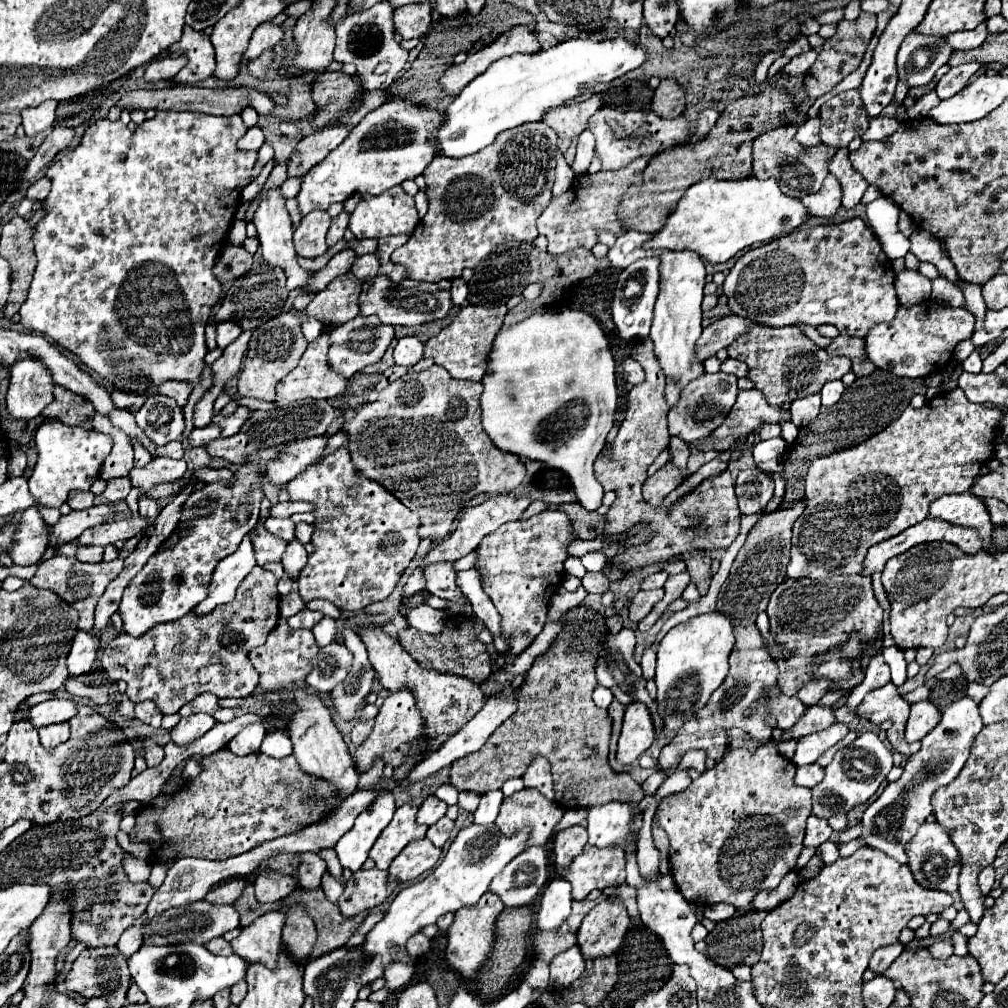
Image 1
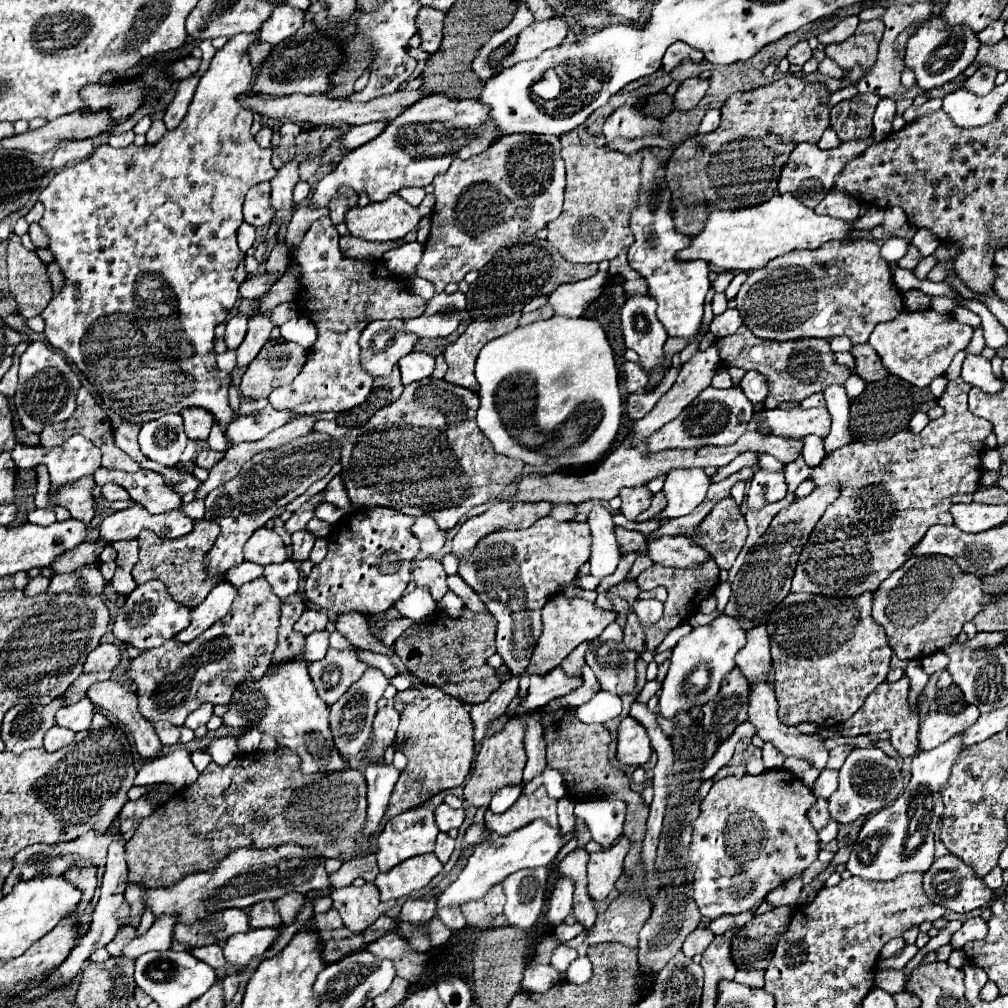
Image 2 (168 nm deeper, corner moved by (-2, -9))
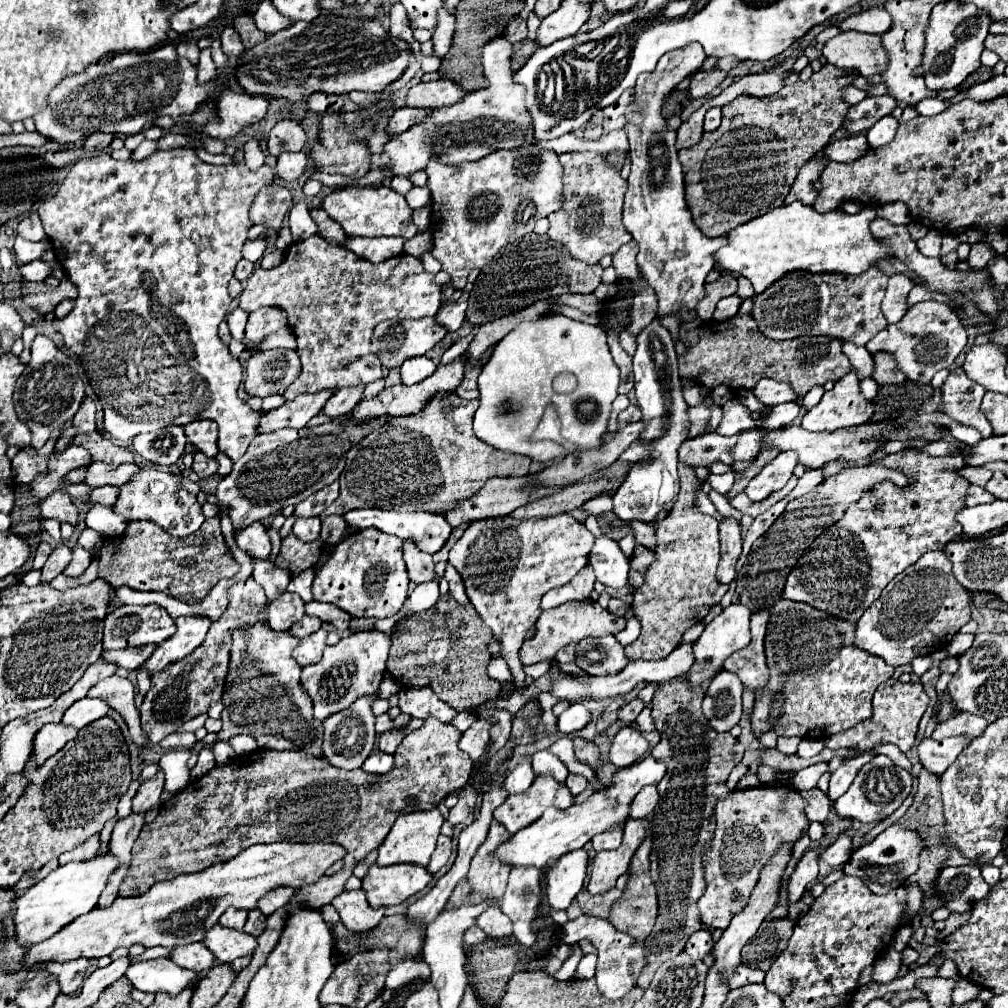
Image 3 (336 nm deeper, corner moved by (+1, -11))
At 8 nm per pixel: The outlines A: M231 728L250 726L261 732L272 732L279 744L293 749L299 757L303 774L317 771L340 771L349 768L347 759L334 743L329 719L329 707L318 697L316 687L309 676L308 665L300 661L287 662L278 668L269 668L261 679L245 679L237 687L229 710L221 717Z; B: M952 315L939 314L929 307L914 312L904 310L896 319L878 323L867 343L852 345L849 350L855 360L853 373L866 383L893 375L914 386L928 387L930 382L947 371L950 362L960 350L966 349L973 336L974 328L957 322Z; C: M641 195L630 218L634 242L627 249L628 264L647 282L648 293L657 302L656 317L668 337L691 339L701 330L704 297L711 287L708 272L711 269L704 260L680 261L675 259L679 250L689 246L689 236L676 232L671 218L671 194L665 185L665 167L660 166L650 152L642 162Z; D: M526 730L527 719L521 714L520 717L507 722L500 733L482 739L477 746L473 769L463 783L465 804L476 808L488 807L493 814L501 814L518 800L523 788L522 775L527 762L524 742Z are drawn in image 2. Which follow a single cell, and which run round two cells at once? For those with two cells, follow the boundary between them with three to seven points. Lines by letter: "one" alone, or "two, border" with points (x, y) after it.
A: one
B: two, border (867, 342), (879, 358), (889, 374)
C: one
D: two, border (521, 782), (514, 785), (504, 785), (490, 799), (488, 806)

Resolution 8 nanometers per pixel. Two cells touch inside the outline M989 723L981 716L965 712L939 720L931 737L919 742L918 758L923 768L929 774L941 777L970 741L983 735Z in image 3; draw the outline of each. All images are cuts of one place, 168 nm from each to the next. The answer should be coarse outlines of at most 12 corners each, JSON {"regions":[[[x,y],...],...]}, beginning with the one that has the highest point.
{"regions":[[[965,712],[939,720],[930,738],[965,736],[973,741],[989,723]],[[965,736],[925,737],[918,758],[941,777],[969,744]]]}

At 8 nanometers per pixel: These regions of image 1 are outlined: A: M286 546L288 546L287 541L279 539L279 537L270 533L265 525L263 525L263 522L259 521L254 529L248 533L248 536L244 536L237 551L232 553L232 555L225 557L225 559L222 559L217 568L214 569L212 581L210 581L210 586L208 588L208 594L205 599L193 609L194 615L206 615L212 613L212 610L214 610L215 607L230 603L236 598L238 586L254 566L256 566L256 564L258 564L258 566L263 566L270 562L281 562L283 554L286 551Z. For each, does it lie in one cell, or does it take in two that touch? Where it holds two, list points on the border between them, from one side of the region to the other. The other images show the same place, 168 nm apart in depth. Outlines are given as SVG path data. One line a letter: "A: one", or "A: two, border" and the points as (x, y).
A: two, border (247, 536), (251, 542), (257, 563)

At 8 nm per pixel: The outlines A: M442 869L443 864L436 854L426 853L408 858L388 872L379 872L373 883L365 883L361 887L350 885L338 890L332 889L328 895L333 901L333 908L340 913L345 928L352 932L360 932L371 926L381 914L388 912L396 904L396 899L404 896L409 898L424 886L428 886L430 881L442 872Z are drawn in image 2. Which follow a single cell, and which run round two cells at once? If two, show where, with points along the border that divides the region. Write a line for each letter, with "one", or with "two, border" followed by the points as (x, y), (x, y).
A: two, border (373, 882), (382, 900), (395, 899)

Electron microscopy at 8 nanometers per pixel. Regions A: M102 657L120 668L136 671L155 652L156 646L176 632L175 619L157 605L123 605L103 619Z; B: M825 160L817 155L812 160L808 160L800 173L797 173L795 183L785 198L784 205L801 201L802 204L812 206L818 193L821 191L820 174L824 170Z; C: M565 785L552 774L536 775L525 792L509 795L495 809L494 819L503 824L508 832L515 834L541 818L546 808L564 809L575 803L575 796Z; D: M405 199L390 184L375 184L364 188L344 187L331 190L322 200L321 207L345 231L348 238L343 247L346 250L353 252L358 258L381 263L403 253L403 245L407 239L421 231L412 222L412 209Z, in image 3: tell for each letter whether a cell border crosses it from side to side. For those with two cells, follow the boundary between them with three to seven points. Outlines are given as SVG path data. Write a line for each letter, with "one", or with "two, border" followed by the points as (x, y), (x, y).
A: two, border (155, 646), (145, 644), (104, 651)
B: one
C: one
D: two, border (348, 237), (400, 236), (406, 239)

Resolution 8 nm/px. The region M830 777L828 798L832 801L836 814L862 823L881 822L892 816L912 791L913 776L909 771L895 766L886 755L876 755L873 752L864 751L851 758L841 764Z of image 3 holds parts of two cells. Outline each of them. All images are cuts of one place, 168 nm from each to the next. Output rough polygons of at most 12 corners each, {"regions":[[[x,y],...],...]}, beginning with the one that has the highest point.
{"regions":[[[864,751],[831,774],[828,798],[835,803],[847,792],[876,754]],[[878,754],[833,803],[862,823],[892,816],[913,776]]]}

